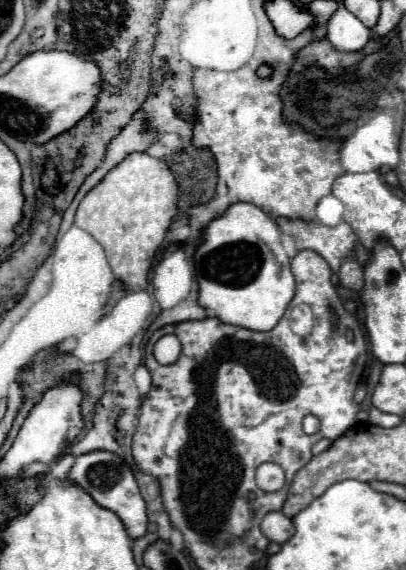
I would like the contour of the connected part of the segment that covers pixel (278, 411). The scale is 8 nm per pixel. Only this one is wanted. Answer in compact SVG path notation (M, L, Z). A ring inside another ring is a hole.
M302 250L292 258L292 274L296 278L296 294L288 310L298 304L312 306L316 330L308 336L296 336L290 330L286 316L270 332L254 332L224 324L218 318L206 318L164 326L156 330L146 344L146 366L152 374L152 390L142 404L132 454L142 472L158 476L164 508L172 526L182 532L186 544L206 542L222 548L238 538L246 538L246 532L264 514L282 510L294 474L312 458L312 446L322 438L338 438L356 424L358 404L354 402L354 390L368 358L362 328L338 298L330 280L332 270L324 258L312 250ZM332 310L338 312L338 328L332 326ZM346 332L354 334L354 342ZM166 334L176 334L180 338L182 354L174 364L162 366L152 356L152 346ZM306 414L314 414L320 420L320 432L312 436L304 434L302 418ZM262 462L276 462L286 470L286 486L282 490L264 492L256 486L254 474ZM248 494L256 494L256 504L246 504Z

